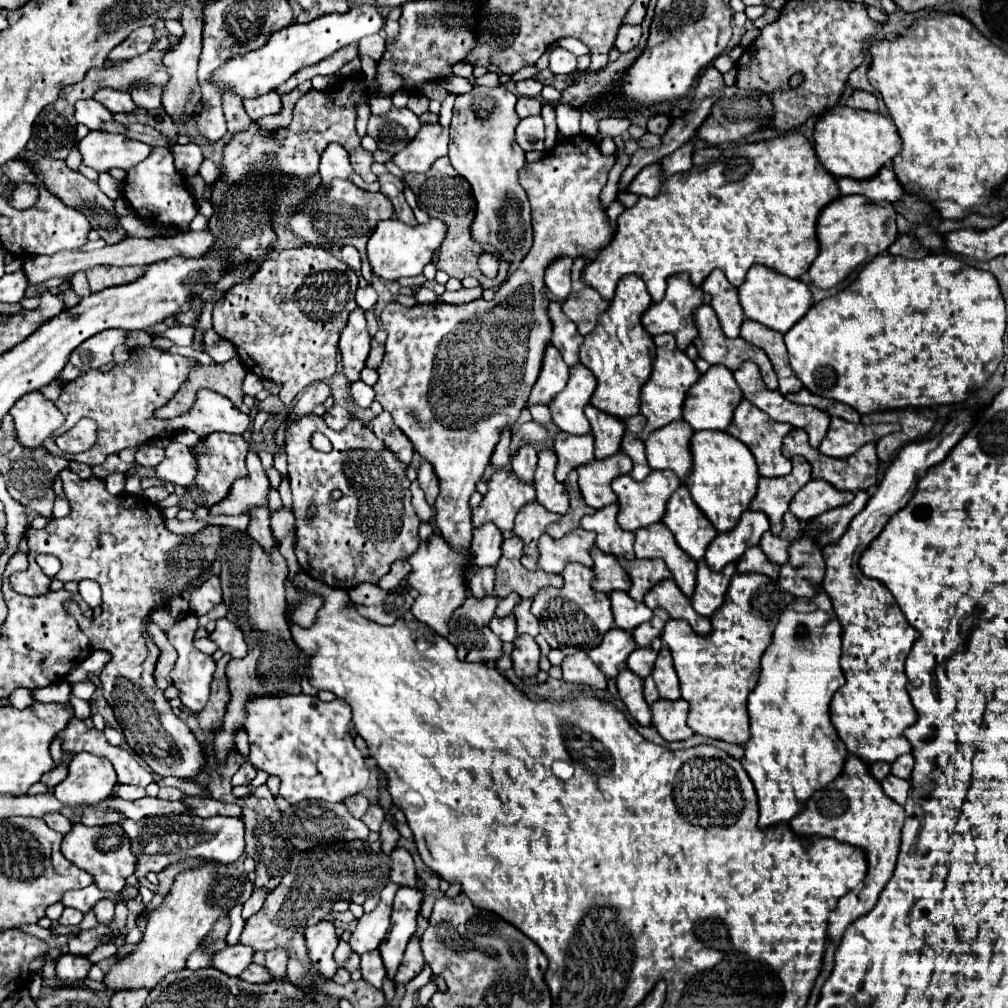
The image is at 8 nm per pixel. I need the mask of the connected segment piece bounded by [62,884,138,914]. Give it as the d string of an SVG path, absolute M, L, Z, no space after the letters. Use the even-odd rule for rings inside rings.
M90 884L90 886L82 888L82 890L70 890L70 892L66 892L64 898L62 898L62 904L64 904L64 906L70 906L70 908L76 908L76 910L80 910L80 912L86 914L86 912L90 912L90 910L94 908L94 904L96 904L98 900L102 900L102 898L110 898L110 900L114 900L114 902L122 902L122 900L126 900L126 898L136 898L136 894L138 894L136 888L128 888L126 896L122 896L122 894L108 894L108 892L98 890L94 884Z

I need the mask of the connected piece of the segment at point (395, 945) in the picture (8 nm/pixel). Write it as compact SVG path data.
M400 888L394 898L392 920L386 938L380 942L378 950L386 966L386 978L396 986L394 974L404 958L406 944L416 932L416 916L422 904L422 892L418 888Z

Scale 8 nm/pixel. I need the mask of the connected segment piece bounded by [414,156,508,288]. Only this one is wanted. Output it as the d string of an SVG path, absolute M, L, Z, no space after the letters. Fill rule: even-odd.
M446 156L438 158L432 164L432 170L428 170L428 174L424 174L422 184L414 190L414 194L416 194L416 200L418 200L418 208L428 212L430 218L442 218L442 222L446 222L446 226L448 226L446 238L444 238L442 248L440 248L442 252L440 252L438 268L448 272L448 276L454 276L458 280L462 280L466 276L474 276L476 280L480 280L480 284L484 288L498 288L506 280L508 262L500 264L500 270L498 270L496 278L488 278L480 272L478 258L486 250L480 250L480 246L470 240L470 222L474 218L474 212L476 212L476 202L474 202L474 196L472 196L472 188L462 176L458 176L454 172L454 168L452 168L452 164Z

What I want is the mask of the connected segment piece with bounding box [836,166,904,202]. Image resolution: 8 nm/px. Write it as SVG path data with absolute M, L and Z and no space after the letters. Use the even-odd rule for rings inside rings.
M880 168L874 178L866 180L854 180L854 178L836 178L840 194L862 194L870 198L872 202L888 200L896 202L902 196L902 186L896 180L896 174L890 168Z

